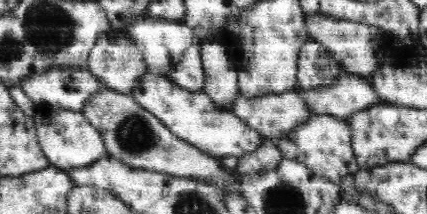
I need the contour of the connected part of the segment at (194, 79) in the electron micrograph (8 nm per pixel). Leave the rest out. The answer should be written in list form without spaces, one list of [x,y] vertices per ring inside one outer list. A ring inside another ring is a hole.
[[[199,41],[186,49],[180,63],[167,76],[186,90],[202,91],[206,74],[204,66],[202,66],[201,43]]]

